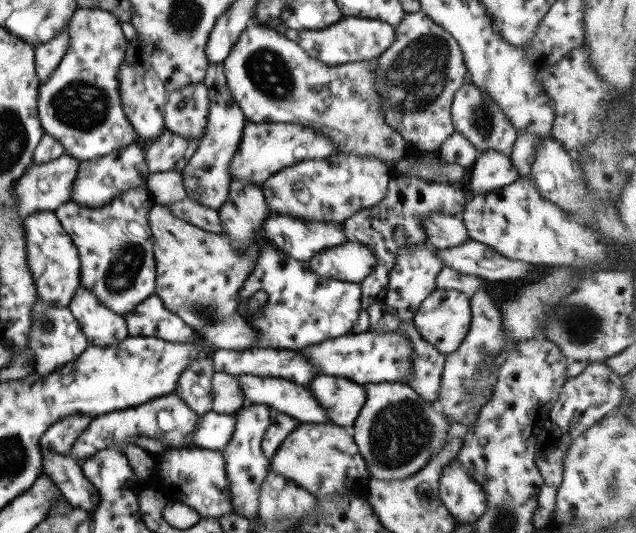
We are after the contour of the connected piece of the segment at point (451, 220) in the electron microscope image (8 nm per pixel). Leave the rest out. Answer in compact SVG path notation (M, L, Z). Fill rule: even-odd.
M430 214L422 225L426 229L426 243L439 250L460 246L471 239L462 219L450 214Z

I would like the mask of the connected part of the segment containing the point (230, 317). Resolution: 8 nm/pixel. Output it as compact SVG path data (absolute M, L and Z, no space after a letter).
M155 204L152 207L152 210L150 212L147 212L147 218L148 221L150 221L150 229L152 229L152 238L154 241L154 258L156 261L156 286L155 286L155 294L162 299L162 302L164 303L164 306L176 313L176 315L180 316L182 320L188 326L191 326L195 332L198 335L202 335L202 338L204 338L214 349L222 349L222 350L248 350L248 349L254 349L261 348L260 344L258 344L258 341L260 341L260 334L256 332L254 328L252 328L252 324L250 324L249 320L246 318L245 315L240 316L240 312L238 312L238 293L240 293L240 289L242 289L242 285L246 284L246 278L248 278L248 275L252 273L252 269L256 267L256 259L258 259L258 255L260 255L260 249L268 243L268 238L266 238L266 234L264 234L264 230L260 230L258 232L258 236L256 236L256 240L254 240L254 244L250 246L250 248L246 248L246 252L240 256L240 254L236 254L234 252L234 248L230 246L230 240L228 240L228 236L226 236L226 232L222 232L222 234L212 234L212 232L206 232L206 230L202 230L202 228L198 228L197 226L194 226L193 224L190 224L189 222L186 222L185 220L182 220L180 218L176 218L174 214L172 214L172 211L169 209L168 205L160 205Z

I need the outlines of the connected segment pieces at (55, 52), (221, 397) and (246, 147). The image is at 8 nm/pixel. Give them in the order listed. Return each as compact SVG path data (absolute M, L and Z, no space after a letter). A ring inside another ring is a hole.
M67 27L56 38L52 38L50 42L35 46L35 68L40 83L46 82L50 78L50 74L58 68L60 60L66 54L69 40L70 34L68 34Z
M215 372L212 386L212 408L213 412L222 415L235 414L240 407L247 403L244 394L241 392L236 377Z
M252 123L243 128L242 140L239 150L230 160L230 173L232 179L244 183L261 185L268 177L276 174L280 169L292 166L303 160L323 159L332 154L339 153L339 146L333 144L330 137L320 131L298 125L296 123Z

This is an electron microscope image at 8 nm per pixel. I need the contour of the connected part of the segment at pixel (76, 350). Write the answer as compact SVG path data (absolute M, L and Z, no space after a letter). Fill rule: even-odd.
M40 298L34 301L27 348L32 351L35 360L35 372L41 376L47 376L61 370L66 364L70 364L72 360L78 359L78 356L81 356L88 345L88 339L82 332L80 323L74 318L68 307L50 305L50 303L44 303Z

